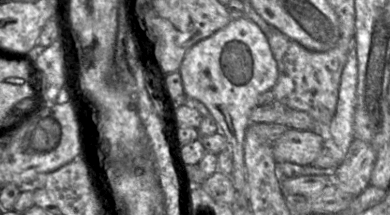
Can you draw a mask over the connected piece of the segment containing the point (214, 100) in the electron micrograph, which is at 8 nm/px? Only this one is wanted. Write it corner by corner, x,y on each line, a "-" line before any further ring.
245,16
231,20
224,28
189,48
178,72
185,96
203,103
216,121
218,132
225,136
232,153
231,181
237,194
248,198
243,152
249,114
257,106
259,95
271,90
278,78
277,63
266,36

